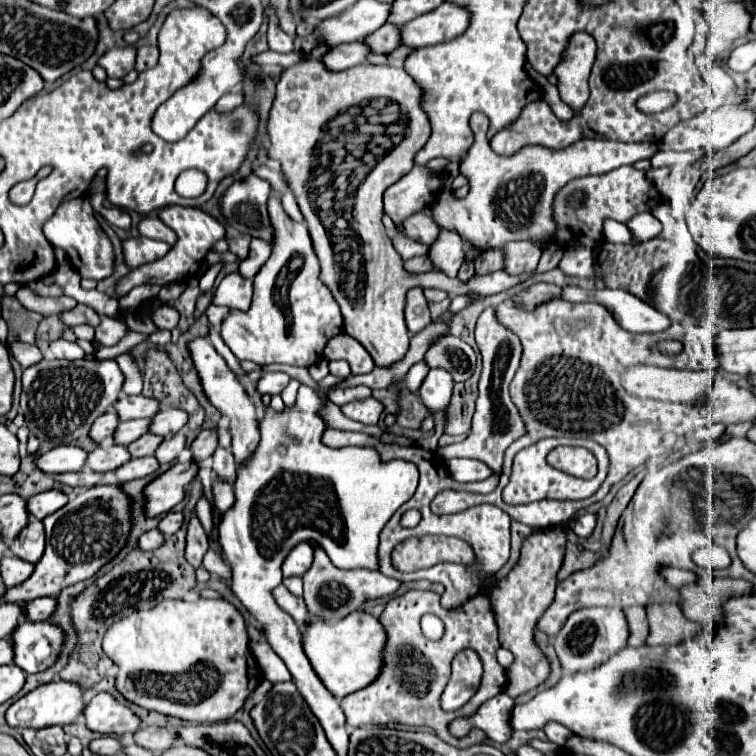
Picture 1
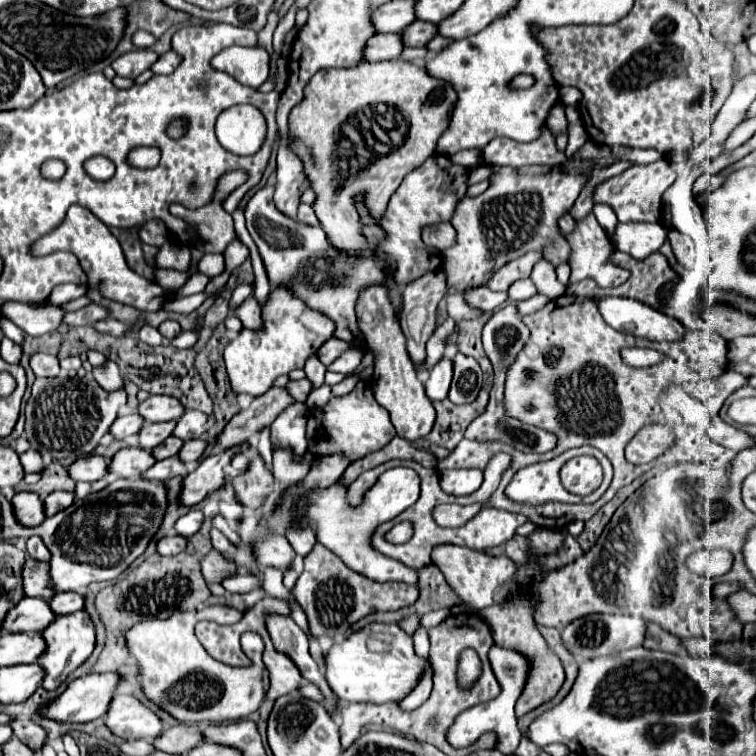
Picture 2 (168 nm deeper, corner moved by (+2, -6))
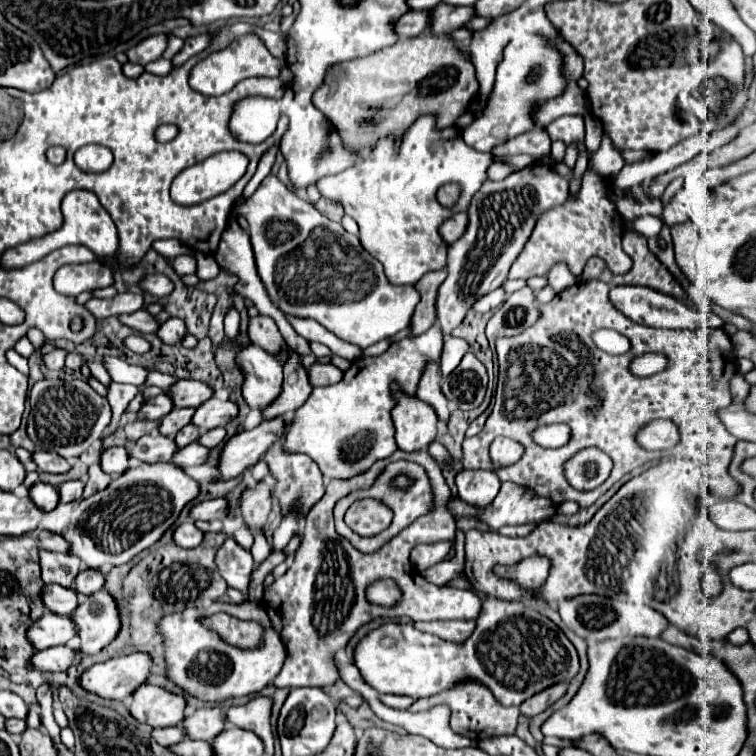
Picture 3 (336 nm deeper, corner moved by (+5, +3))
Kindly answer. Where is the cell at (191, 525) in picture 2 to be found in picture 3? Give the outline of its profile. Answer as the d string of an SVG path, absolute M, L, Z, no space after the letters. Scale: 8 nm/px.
M214 498L214 500L204 500L196 502L190 510L190 518L196 520L224 520L228 514L228 504L226 498Z

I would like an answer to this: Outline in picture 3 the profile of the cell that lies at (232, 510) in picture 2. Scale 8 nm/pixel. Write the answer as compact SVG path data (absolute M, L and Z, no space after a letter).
M243 525L238 531L235 532L234 539L238 544L240 544L243 548L246 548L250 551L252 544L254 542L254 536L252 533L252 530L246 526Z

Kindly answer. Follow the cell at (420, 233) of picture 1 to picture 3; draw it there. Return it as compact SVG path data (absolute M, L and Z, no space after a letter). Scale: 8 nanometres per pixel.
M458 212L454 216L450 216L442 226L440 226L440 236L452 244L454 240L458 240L458 236L462 236L462 232L466 230L466 212Z

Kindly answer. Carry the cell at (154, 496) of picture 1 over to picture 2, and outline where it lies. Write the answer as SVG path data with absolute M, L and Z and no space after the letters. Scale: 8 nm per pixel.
M241 445L241 447L233 447L227 449L225 453L219 455L211 455L207 459L201 461L201 465L189 473L183 481L183 491L181 491L181 505L185 507L193 507L199 501L203 501L211 491L217 491L225 485L225 465L231 463L233 455L239 451L249 449L249 445Z

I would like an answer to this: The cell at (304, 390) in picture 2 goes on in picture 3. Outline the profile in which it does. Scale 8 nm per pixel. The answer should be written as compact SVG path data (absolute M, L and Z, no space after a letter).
M312 364L308 368L308 380L312 386L328 386L342 380L342 372L332 364Z

